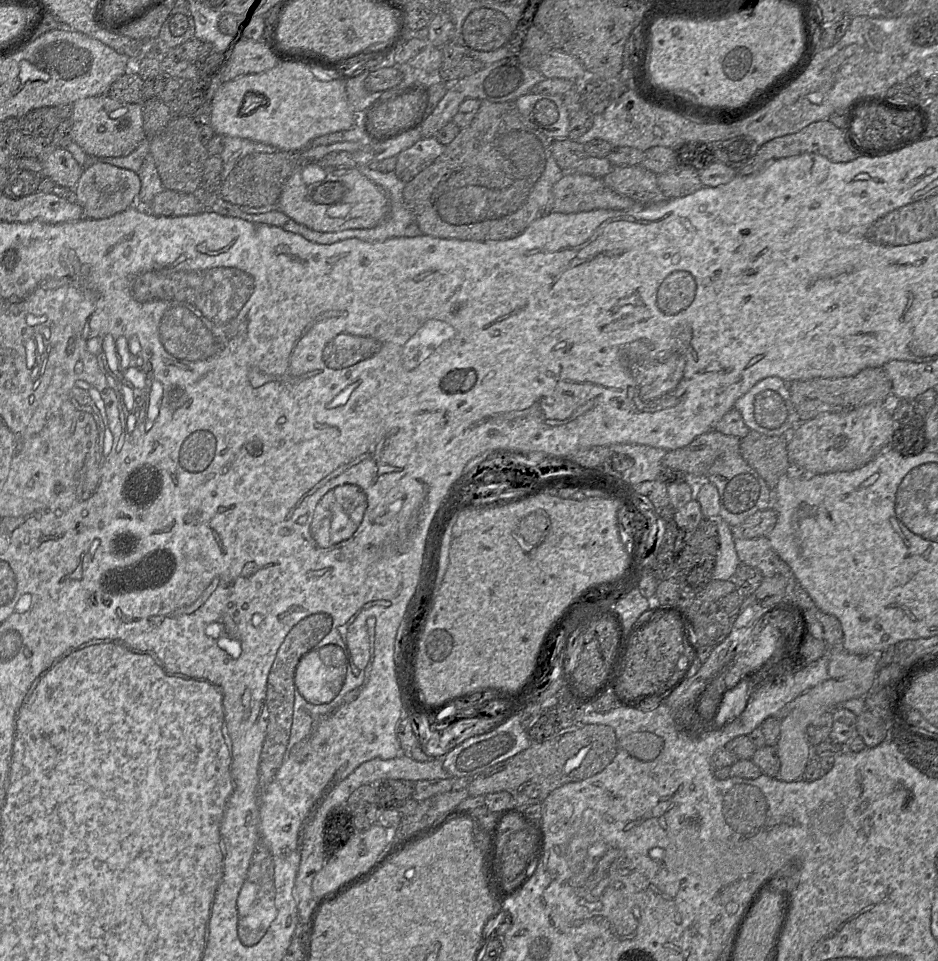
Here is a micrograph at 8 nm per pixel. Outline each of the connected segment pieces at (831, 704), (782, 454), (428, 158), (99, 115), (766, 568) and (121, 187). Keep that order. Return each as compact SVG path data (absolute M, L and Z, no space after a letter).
M841 648L828 650L827 679L791 701L780 713L780 736L775 745L780 758L778 778L784 782L802 780L811 758L811 745L807 741L807 727L820 715L833 712L840 704L853 698L864 698L873 689L878 671L878 654L852 654Z
M753 430L740 439L739 452L742 458L764 479L772 491L780 477L791 472L787 440L788 437L768 436Z
M422 137L411 147L397 155L394 173L398 179L407 183L428 167L444 151L445 146L435 137Z
M110 95L88 97L72 104L71 122L73 142L90 156L127 156L148 138L143 127L143 104L119 101Z
M768 537L736 538L734 541L740 563L758 570L764 578L782 575L795 579L791 568L773 550Z
M98 162L84 167L82 174L74 188L78 203L83 210L84 218L103 220L137 203L140 192L140 178L138 173L115 165Z

